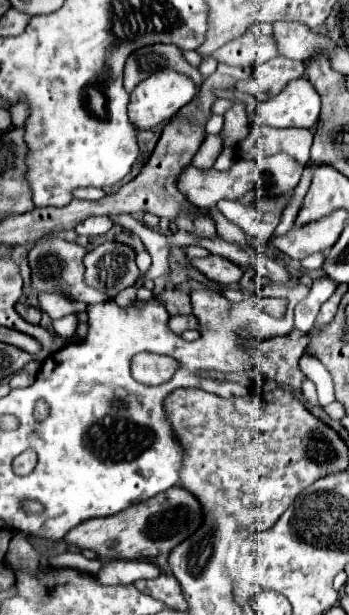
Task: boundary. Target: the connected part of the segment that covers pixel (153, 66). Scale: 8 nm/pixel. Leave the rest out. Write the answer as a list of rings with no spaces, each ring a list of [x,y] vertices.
[[[150,45],[128,57],[124,69],[124,87],[130,93],[142,79],[150,77],[154,71],[170,67],[189,77],[200,90],[204,79],[196,67],[192,67],[176,45]]]

